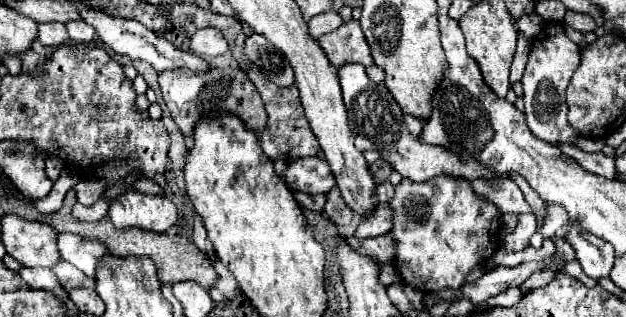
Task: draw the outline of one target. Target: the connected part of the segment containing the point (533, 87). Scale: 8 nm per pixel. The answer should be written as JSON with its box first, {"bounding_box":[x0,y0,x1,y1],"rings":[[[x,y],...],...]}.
{"bounding_box":[522,22,580,144],"rings":[[[546,22],[542,32],[532,42],[528,64],[522,76],[524,104],[526,104],[524,114],[528,128],[536,138],[546,140],[550,144],[576,142],[580,138],[580,132],[574,130],[568,122],[568,104],[566,104],[566,88],[578,64],[580,64],[580,48],[568,38],[564,26],[558,22]]]}

